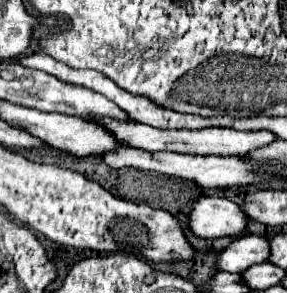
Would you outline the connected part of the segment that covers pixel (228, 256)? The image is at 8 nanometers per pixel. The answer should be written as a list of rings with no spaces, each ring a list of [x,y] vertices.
[[[241,235],[229,243],[221,253],[217,253],[217,271],[241,273],[251,265],[263,263],[269,257],[269,243],[259,235]]]

